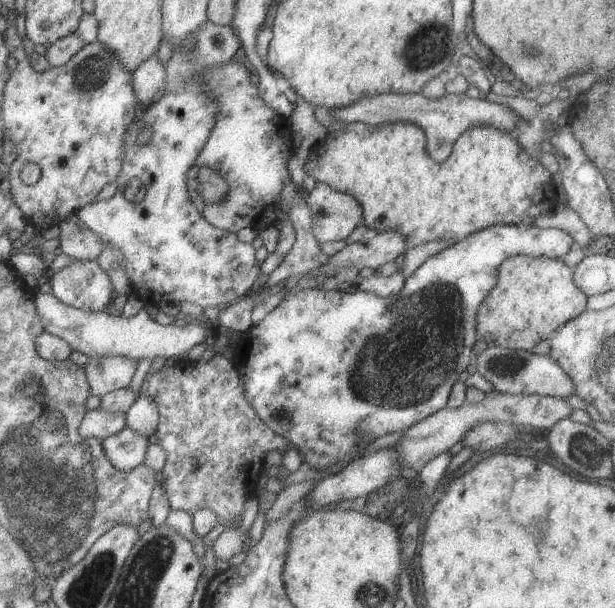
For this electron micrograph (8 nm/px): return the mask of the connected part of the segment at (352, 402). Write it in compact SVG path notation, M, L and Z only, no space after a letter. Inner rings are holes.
M497 224L473 233L471 236L467 236L465 240L460 240L458 243L450 245L440 253L429 258L419 270L416 270L411 276L406 278L406 285L403 287L403 290L394 296L381 298L370 292L348 293L341 290L330 291L322 288L303 289L289 294L285 299L281 300L275 309L266 314L260 324L253 325L238 340L234 357L237 368L240 369L241 378L244 380L248 399L252 401L252 405L260 413L261 418L269 425L269 428L284 436L299 450L300 456L307 466L315 468L315 471L323 471L330 466L335 467L337 462L345 458L346 450L352 444L369 442L370 438L380 438L387 434L403 430L407 431L414 424L448 406L453 394L453 388L459 382L459 375L467 370L469 362L475 356L473 346L480 338L477 328L478 311L485 298L499 284L500 268L505 260L510 256L519 256L520 254L537 258L552 258L553 260L563 259L564 256L567 256L567 252L571 250L571 247L574 246L573 236L563 229L555 227L543 229L535 225ZM342 428L352 430L353 432L348 432L348 435L344 435L340 432Z

